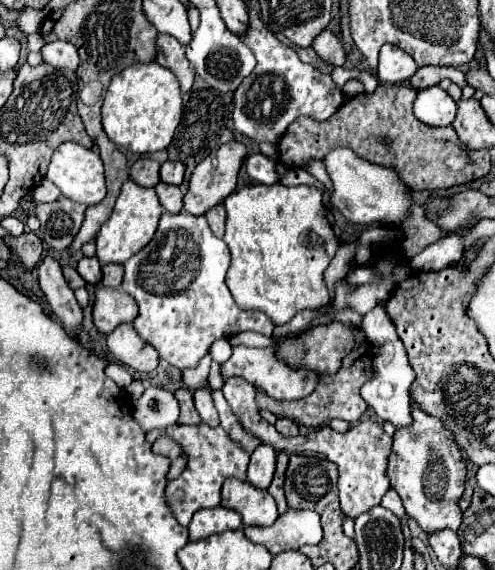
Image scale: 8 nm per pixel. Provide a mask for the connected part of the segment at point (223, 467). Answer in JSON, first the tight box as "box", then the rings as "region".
{"box":[166,422,250,526],"region":[[[204,422],[194,426],[174,424],[166,430],[166,434],[174,438],[190,458],[186,470],[176,480],[170,480],[166,488],[166,498],[170,508],[174,510],[174,518],[180,526],[188,526],[194,512],[202,508],[216,508],[220,504],[220,488],[228,476],[238,476],[238,480],[246,480],[250,454],[238,442],[234,442],[222,426],[210,428]]]}

